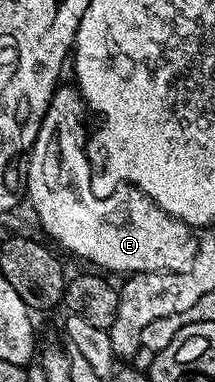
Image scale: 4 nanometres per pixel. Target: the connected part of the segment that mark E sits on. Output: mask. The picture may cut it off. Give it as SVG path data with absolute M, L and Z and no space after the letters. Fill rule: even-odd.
M58 87L39 126L33 151L27 157L27 200L33 203L42 230L54 245L62 244L67 251L90 260L97 267L94 269L106 273L187 271L195 262L199 243L194 229L168 216L138 188L122 187L121 196L109 196L106 200L93 193L91 165L85 153L85 116L85 102L76 87Z

